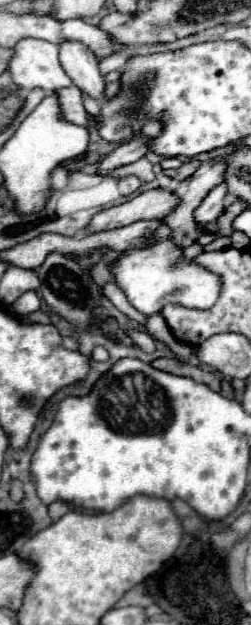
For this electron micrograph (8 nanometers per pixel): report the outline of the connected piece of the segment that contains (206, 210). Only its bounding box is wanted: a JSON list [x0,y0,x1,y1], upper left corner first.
[193,183,227,225]

